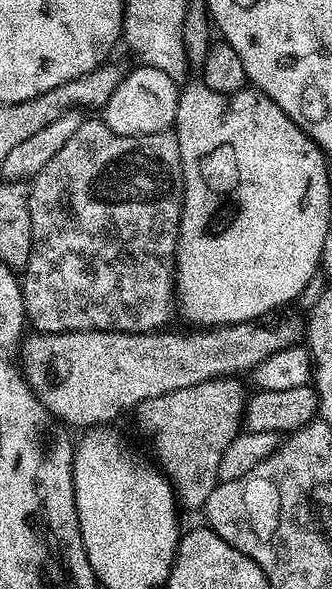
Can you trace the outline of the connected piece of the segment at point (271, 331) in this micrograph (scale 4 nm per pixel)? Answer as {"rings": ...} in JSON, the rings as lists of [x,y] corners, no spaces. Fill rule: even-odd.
{"rings":[[[283,314],[246,320],[240,324],[211,326],[206,330],[187,330],[191,332],[35,332],[28,335],[21,345],[21,367],[29,386],[56,421],[78,430],[107,426],[115,422],[111,420],[117,419],[122,412],[138,409],[143,400],[157,398],[173,390],[185,390],[185,386],[197,386],[201,382],[235,378],[243,374],[239,372],[252,373],[269,354],[296,347],[305,336],[304,317],[279,315]]]}

